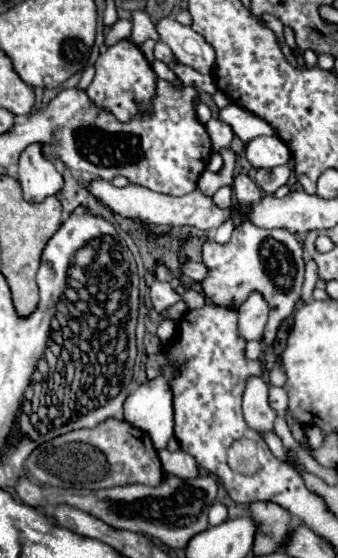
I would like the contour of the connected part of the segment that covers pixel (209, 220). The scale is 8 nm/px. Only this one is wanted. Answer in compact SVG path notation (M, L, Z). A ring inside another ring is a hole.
M94 178L88 182L86 190L108 210L112 210L114 214L122 216L122 218L132 218L132 220L140 220L140 222L148 222L148 224L156 224L156 226L194 226L200 230L214 230L218 228L228 216L232 216L232 210L222 210L218 208L208 196L204 196L198 188L186 196L170 196L170 194L162 194L162 192L154 192L148 190L144 186L136 186L136 184L128 184L124 188L116 188L112 186L112 182L102 180L102 178Z

